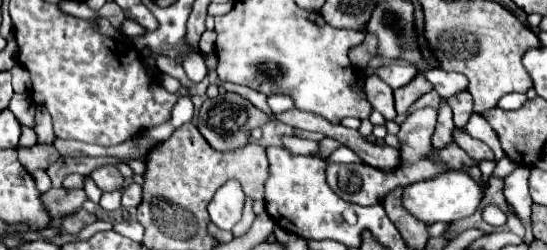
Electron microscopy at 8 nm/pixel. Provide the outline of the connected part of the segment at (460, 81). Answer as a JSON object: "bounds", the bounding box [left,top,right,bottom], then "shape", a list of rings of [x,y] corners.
{"bounds":[423,67,467,99],"shape":[[[433,67],[429,71],[423,71],[423,73],[433,83],[435,91],[443,99],[449,99],[455,93],[461,93],[465,89],[465,85],[467,85],[465,79],[463,79],[463,75],[459,75],[459,73],[447,73],[447,71],[441,71],[437,67]]]}

